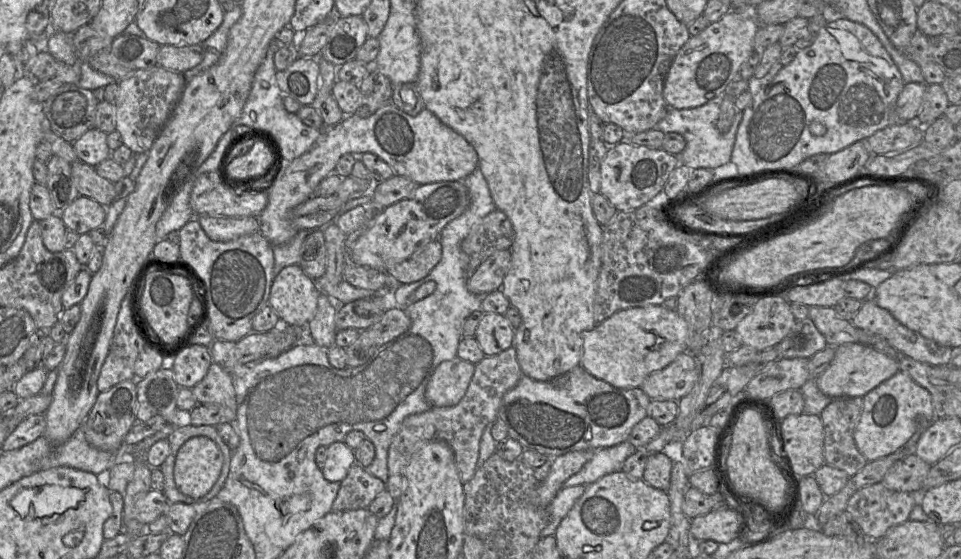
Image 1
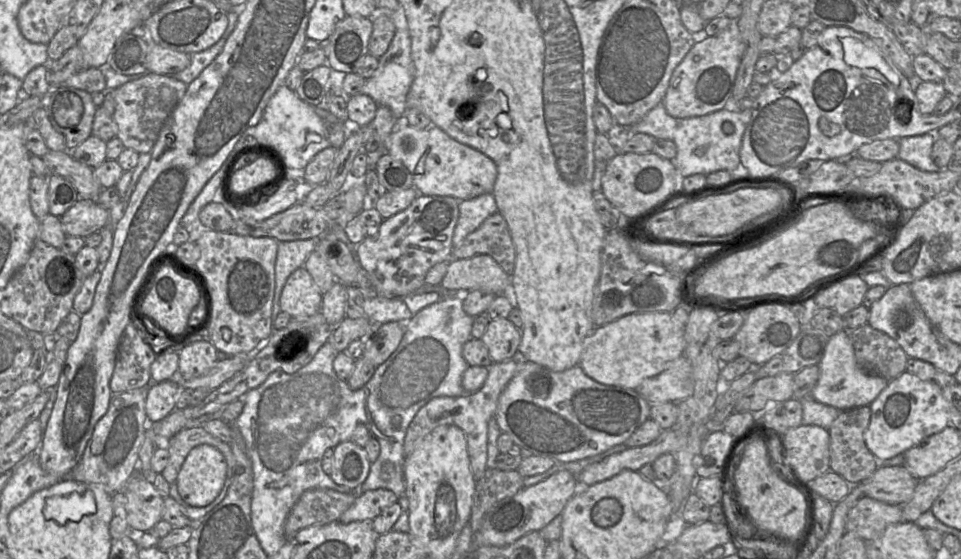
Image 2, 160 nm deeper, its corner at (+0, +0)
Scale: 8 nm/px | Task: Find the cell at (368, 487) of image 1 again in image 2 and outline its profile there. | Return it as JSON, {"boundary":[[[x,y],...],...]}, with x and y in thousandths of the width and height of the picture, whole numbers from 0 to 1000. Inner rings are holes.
{"boundary":[[[403,875],[380,878],[371,887],[367,903],[355,921],[353,932],[357,937],[387,932],[413,896],[414,889]]]}

